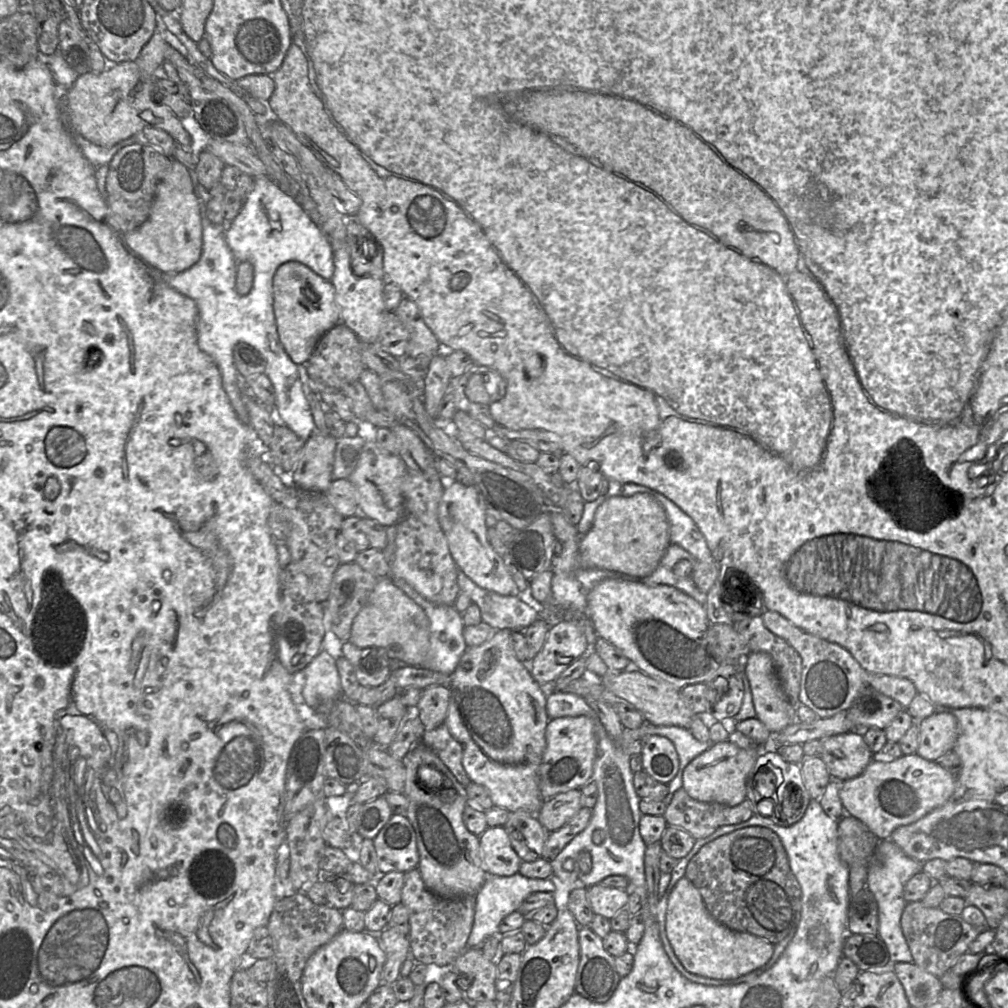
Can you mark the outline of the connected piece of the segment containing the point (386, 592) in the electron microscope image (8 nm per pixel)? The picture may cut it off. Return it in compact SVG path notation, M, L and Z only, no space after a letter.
M388 576L378 580L366 604L355 617L348 641L361 649L385 650L391 662L420 666L427 655L429 639L430 624L425 611Z

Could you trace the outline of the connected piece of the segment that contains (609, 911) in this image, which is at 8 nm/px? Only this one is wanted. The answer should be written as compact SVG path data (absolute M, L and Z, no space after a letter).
M595 884L587 888L587 899L594 914L613 918L625 909L629 894L625 890Z

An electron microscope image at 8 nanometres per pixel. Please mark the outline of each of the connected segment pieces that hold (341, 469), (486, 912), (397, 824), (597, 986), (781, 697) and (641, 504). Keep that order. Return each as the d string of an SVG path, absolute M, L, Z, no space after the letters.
M344 435L338 439L332 472L332 480L348 479L354 471L360 452L366 442L366 439L357 435L356 437L348 437Z
M520 873L512 876L488 876L476 895L474 922L467 941L467 948L481 948L484 940L498 933L501 921L514 911L518 911L523 901L534 892L555 891L552 879L527 878Z
M393 814L373 839L380 874L406 873L417 868L419 852L416 832L404 815Z
M589 926L579 927L580 959L576 973L575 992L595 1003L608 1001L621 979L615 958L603 946L602 938Z
M751 652L743 664L756 718L771 733L780 732L796 721L796 707L791 704L780 684L771 656L765 652Z
M648 493L612 496L596 510L591 529L579 536L581 566L646 577L660 565L671 544L670 525L663 506Z

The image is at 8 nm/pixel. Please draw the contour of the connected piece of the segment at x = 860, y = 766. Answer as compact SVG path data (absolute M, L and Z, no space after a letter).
M858 730L821 740L821 759L832 779L838 782L859 776L875 758Z

